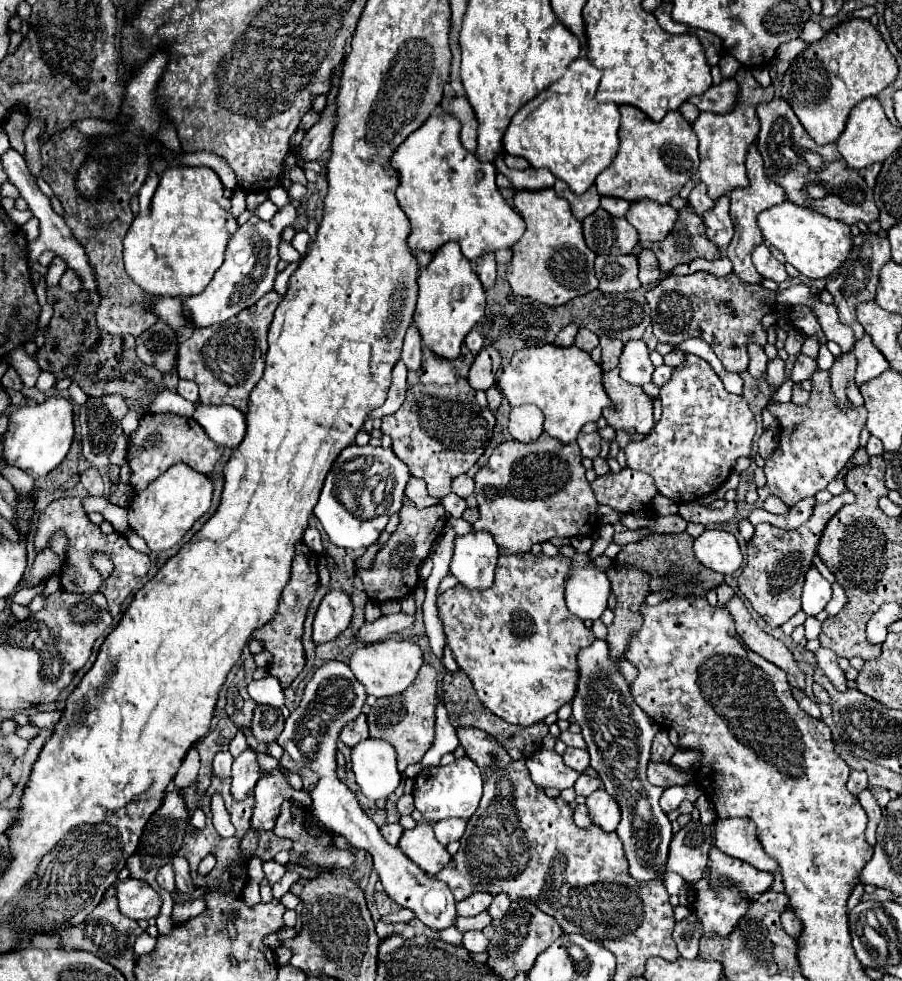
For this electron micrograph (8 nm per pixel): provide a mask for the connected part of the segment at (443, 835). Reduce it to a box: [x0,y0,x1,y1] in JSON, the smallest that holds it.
[435,818,466,845]

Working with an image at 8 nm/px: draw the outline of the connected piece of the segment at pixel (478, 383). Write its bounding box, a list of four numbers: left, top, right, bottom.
[467,347,501,391]

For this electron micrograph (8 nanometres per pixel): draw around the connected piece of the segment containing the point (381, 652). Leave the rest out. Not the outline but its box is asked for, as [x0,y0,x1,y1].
[349,639,423,697]

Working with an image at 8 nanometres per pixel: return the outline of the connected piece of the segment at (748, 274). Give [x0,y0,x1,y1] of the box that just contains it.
[727,143,785,283]

